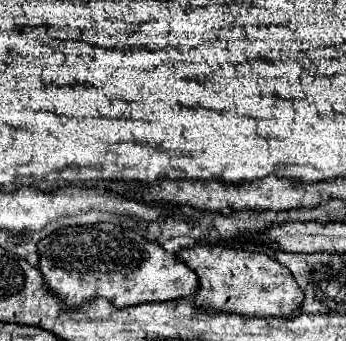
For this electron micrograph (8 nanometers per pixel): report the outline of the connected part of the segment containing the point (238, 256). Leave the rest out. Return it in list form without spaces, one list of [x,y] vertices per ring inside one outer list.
[[[193,244],[177,256],[199,276],[195,304],[205,312],[239,312],[243,316],[289,318],[303,302],[293,274],[263,250],[235,250],[221,244]]]

